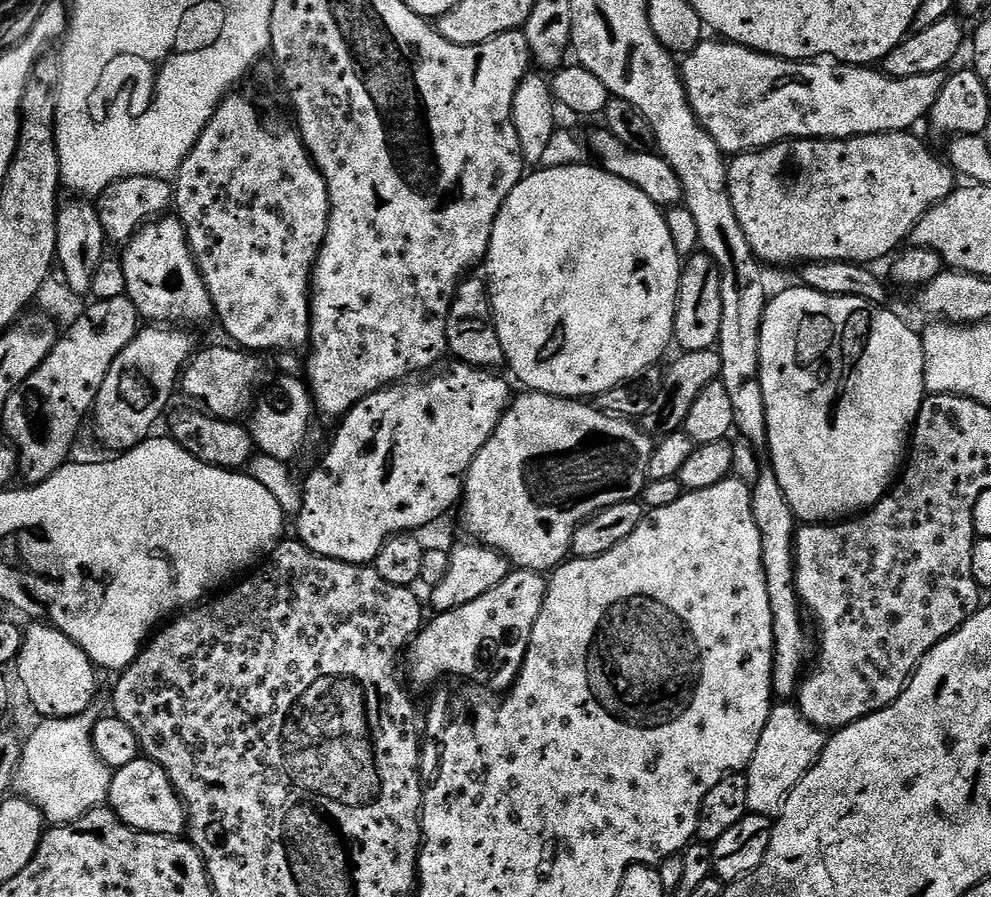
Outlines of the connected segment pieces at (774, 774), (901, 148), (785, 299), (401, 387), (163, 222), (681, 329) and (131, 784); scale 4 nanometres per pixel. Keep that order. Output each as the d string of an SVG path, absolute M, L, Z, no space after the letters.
M777 703L758 738L758 750L754 750L754 758L748 763L746 769L750 790L749 813L775 817L784 807L784 799L795 790L798 782L823 756L825 743L825 729L811 724L800 713L795 703Z
M883 132L881 136L852 136L849 140L784 140L768 148L758 148L754 152L741 152L728 164L728 193L730 202L734 206L734 214L738 214L738 222L750 242L752 251L765 265L796 264L795 266L803 266L821 264L824 260L847 260L867 265L872 262L868 260L880 260L883 256L888 255L891 257L901 247L899 244L911 237L916 223L935 204L945 200L958 184L958 176L952 171L952 165L941 157L940 161L918 137L912 135L916 134Z
M803 286L788 288L771 297L768 309L762 318L760 335L760 377L762 398L766 402L766 452L772 455L770 471L778 478L782 494L788 499L792 514L804 524L831 524L855 518L873 508L888 491L890 485L901 475L910 448L910 433L918 418L926 389L924 387L924 341L919 331L915 332L900 316L891 312L891 307L872 304L862 298L831 296L815 292Z
M459 362L451 363L445 363L443 367L433 371L427 378L412 378L407 382L397 382L389 384L387 388L380 388L377 392L372 392L366 398L362 398L342 417L339 421L340 429L337 430L336 437L333 438L332 445L328 448L328 453L321 458L320 465L309 474L308 481L305 479L302 484L304 501L299 516L294 520L297 532L295 535L301 544L305 544L307 548L314 550L314 554L319 556L351 564L371 565L376 559L378 550L382 550L382 546L392 536L419 533L421 531L419 528L434 523L439 516L446 515L455 504L457 507L461 503L464 495L464 478L468 475L478 450L482 450L482 446L486 446L486 442L490 442L490 434L494 434L498 422L504 417L504 411L508 409L514 392L508 389L508 384L502 377L496 376L500 374L495 371L487 368L475 368Z
M165 214L147 224L123 245L122 263L126 270L126 295L137 308L141 321L152 326L192 326L214 316L210 290L192 257L184 223Z
M700 250L687 257L680 274L680 289L676 295L676 321L672 331L675 347L680 347L681 353L716 348L718 330L722 330L722 278L720 277L720 268L712 261L712 257L707 252Z
M147 758L135 760L130 762L130 766L113 771L107 807L135 832L180 838L185 835L188 826L188 813L184 811L184 804L174 790L166 770Z

